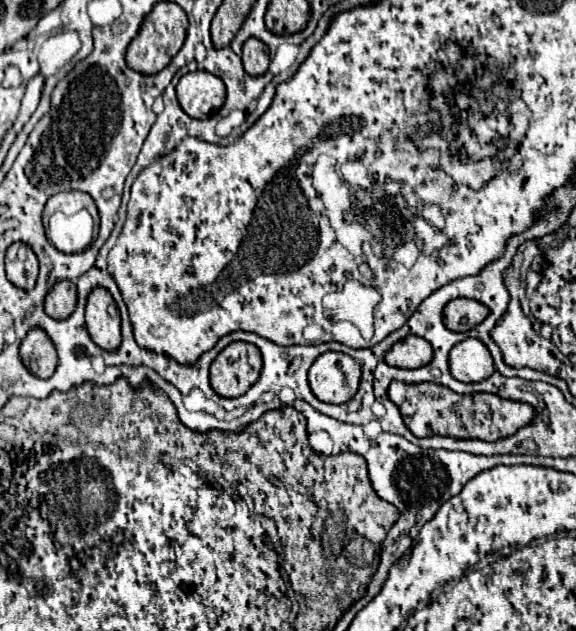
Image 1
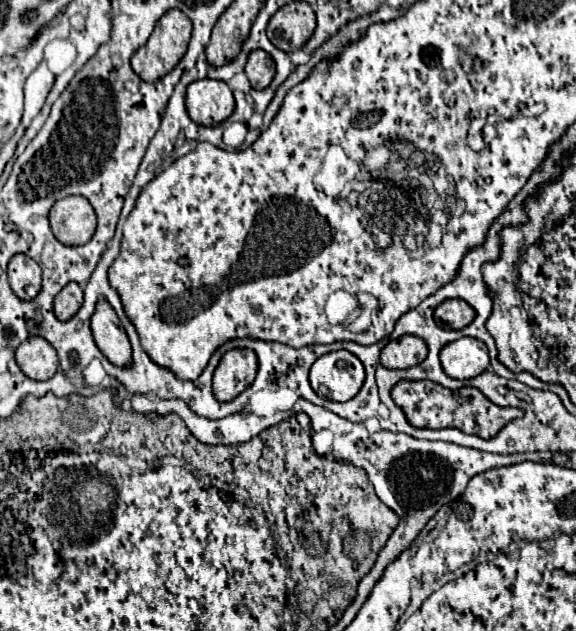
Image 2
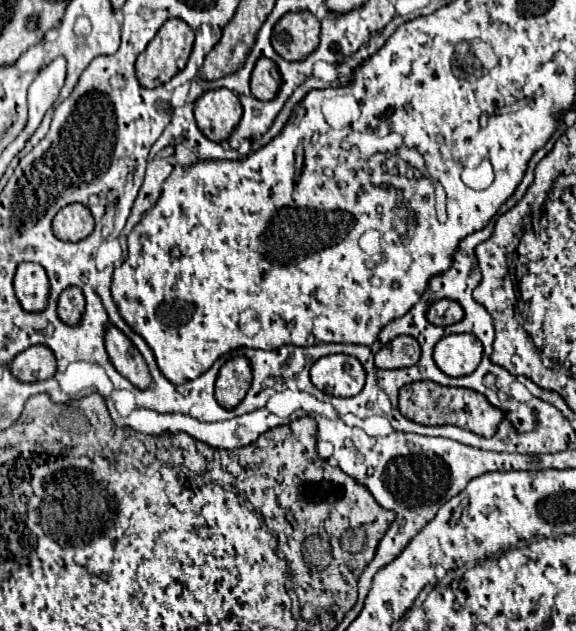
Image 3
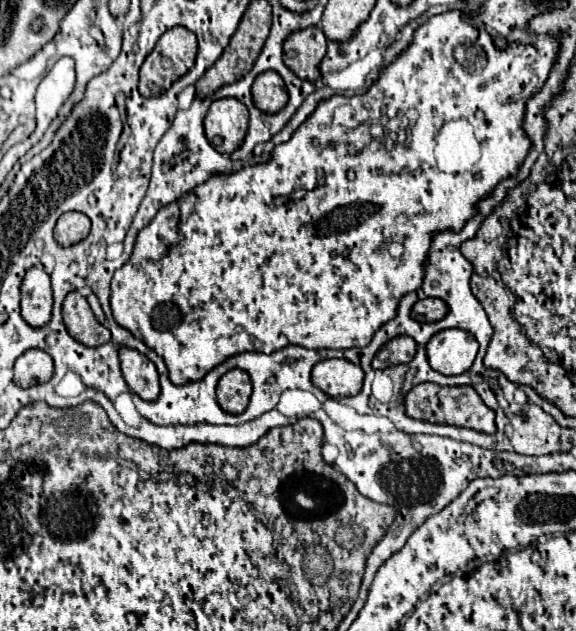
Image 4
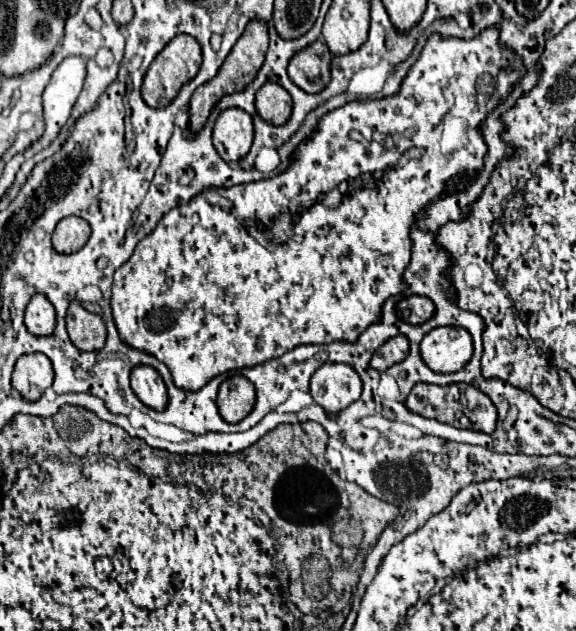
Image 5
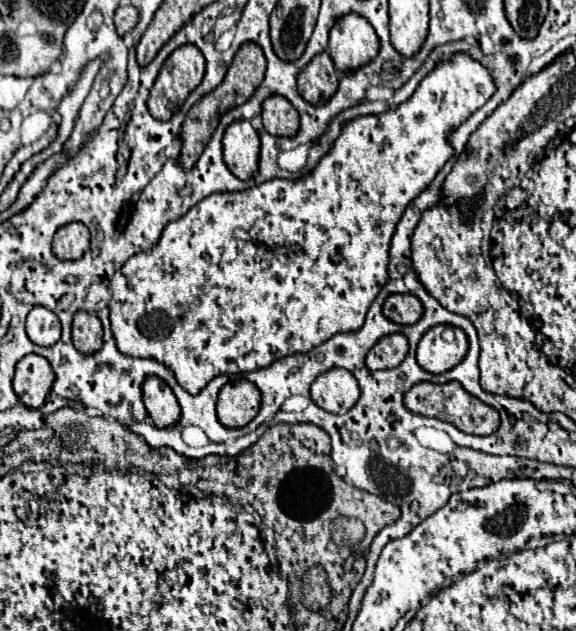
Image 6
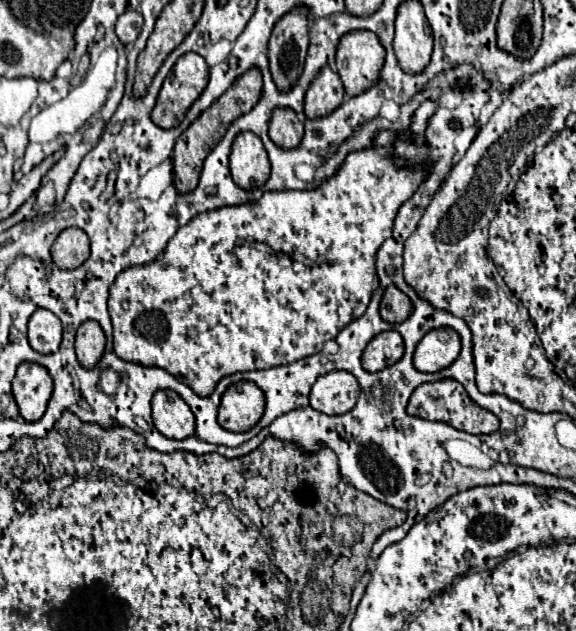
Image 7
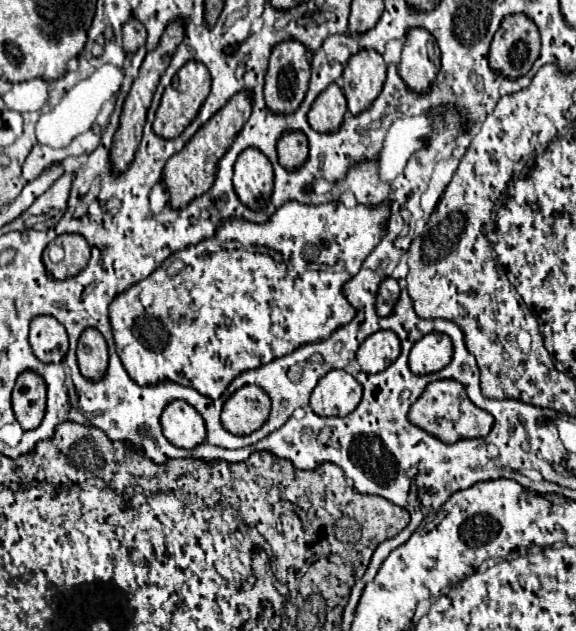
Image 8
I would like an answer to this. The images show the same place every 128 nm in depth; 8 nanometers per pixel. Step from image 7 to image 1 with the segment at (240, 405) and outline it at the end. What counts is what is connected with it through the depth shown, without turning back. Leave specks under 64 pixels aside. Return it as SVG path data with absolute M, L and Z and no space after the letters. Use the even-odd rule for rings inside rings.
M232 342L210 366L210 386L222 398L242 396L260 376L262 356L254 344Z

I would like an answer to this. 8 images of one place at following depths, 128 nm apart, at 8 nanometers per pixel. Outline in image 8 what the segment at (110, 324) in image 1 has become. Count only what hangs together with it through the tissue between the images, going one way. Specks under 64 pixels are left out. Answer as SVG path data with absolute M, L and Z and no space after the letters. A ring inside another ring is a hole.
M174 400L160 418L164 436L178 448L196 448L206 442L204 418L188 402Z

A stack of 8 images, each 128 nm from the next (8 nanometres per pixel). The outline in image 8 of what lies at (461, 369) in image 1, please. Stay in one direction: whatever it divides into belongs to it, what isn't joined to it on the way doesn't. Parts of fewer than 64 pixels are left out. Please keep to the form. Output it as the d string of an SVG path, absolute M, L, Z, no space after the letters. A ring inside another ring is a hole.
M428 334L418 340L408 358L408 366L414 374L434 374L452 360L452 342L446 334Z

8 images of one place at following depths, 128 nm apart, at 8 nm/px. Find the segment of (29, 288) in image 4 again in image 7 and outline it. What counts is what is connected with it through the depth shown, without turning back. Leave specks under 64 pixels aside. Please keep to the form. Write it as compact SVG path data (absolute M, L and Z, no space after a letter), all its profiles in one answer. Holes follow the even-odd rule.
M36 310L28 322L30 346L40 354L54 354L62 342L62 324L50 310Z

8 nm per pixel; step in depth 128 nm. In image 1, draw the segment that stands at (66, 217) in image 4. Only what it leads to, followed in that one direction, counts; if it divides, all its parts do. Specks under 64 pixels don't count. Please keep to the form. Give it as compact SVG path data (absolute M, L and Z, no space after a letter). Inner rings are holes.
M70 190L70 192L58 192L54 194L44 208L44 226L48 226L48 220L54 212L64 212L64 214L76 214L78 210L88 210L90 216L94 218L94 226L98 226L100 216L96 210L94 200L80 190Z

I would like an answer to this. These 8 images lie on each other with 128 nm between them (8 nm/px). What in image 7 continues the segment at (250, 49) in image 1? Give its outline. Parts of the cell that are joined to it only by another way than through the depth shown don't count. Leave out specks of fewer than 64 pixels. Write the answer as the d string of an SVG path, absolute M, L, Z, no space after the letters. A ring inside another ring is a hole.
M282 108L272 114L268 134L278 148L292 150L298 148L304 138L304 124L296 116L296 112L292 112L290 108Z

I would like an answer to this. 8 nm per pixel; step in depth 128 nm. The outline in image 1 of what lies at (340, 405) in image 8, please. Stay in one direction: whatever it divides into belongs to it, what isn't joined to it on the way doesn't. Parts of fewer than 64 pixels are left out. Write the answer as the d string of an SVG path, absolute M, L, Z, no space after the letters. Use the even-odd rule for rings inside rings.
M324 352L310 366L308 382L318 400L342 404L358 392L360 374L362 370L352 356L342 352Z

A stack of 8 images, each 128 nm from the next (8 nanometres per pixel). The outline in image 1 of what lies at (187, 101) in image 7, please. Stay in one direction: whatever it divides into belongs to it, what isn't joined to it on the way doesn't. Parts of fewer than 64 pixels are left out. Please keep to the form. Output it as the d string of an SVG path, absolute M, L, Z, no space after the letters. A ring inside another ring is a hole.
M160 2L152 8L152 12L146 16L142 30L138 32L138 36L132 40L132 44L128 46L126 52L126 64L146 76L158 74L160 70L164 70L170 60L178 54L178 50L182 48L184 40L186 40L186 30L188 30L188 18L186 12L172 2Z

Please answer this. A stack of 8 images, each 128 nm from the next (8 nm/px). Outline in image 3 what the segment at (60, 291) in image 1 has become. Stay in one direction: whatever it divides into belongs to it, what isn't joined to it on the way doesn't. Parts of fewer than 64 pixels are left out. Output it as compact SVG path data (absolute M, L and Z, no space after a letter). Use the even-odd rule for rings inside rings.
M72 286L72 288L66 288L62 294L60 294L60 300L58 300L58 316L64 324L68 326L76 326L80 320L82 320L82 314L84 314L84 294L80 288Z

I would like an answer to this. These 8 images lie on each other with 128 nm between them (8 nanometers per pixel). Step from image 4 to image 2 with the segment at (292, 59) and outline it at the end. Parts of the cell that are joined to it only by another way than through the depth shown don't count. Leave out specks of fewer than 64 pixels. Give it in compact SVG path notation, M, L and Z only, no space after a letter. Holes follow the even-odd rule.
M292 2L280 8L270 18L268 40L286 54L292 54L312 38L314 28L316 28L316 14L310 8L310 4Z

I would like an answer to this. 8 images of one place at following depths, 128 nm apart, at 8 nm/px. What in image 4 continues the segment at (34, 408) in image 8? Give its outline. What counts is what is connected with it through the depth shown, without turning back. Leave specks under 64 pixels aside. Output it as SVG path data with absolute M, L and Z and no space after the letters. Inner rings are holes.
M26 350L14 362L14 384L20 388L46 384L52 378L52 372L54 366L50 354L42 350Z

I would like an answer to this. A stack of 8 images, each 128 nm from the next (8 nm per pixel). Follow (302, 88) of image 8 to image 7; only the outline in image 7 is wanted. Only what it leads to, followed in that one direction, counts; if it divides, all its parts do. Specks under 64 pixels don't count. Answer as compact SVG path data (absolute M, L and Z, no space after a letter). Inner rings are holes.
M298 8L276 24L270 36L268 60L274 84L280 92L296 86L308 50L308 10Z

